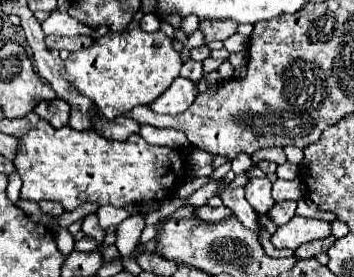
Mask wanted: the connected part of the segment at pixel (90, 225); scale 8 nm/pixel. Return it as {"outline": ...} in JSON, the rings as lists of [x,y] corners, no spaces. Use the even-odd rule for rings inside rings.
{"outline":[[[90,214],[90,216],[86,216],[86,218],[82,220],[82,232],[84,232],[86,236],[94,238],[98,244],[102,244],[102,240],[104,240],[104,236],[106,236],[106,230],[100,228],[96,214]]]}

